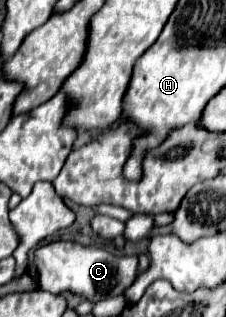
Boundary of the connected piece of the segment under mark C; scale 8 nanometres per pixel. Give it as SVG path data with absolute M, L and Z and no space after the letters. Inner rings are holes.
M52 241L44 243L34 253L34 265L38 271L40 289L50 293L74 291L90 301L100 301L104 295L122 295L122 291L134 281L138 257L116 257L102 247L84 247L72 241Z

